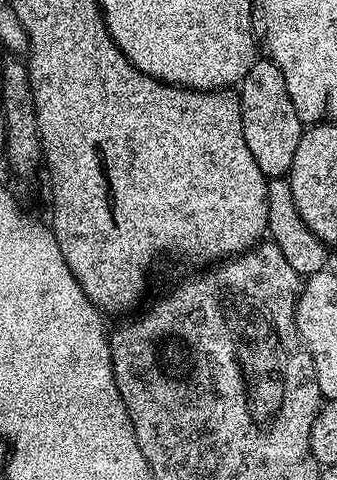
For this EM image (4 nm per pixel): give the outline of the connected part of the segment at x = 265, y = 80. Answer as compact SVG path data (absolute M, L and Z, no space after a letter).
M256 60L254 67L250 67L250 71L246 71L240 80L238 96L242 111L242 135L246 139L246 147L250 147L250 155L254 155L254 163L258 163L269 179L287 178L294 163L295 151L298 150L302 126L298 111L294 111L294 103L290 103L290 91L286 91L282 71L278 71L272 61Z

